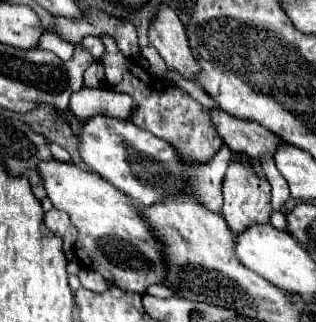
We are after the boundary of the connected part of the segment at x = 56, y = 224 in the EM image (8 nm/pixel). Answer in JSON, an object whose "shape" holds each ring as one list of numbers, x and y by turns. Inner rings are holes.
{"shape":[[50,209,46,215,44,215,44,223,46,223,46,227,52,231,52,233,56,233,56,235,60,235,62,239,64,239,64,249,66,251,72,251,74,249,74,243,76,243,76,229,72,227,72,223,70,223,70,217,68,217,68,213,66,211,60,211,60,209]]}

